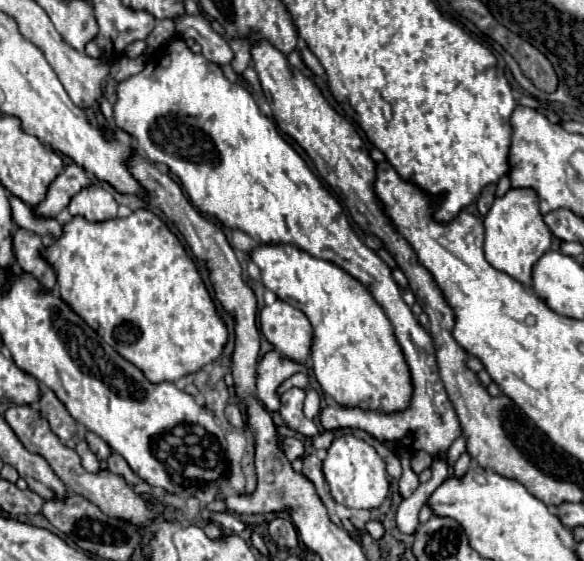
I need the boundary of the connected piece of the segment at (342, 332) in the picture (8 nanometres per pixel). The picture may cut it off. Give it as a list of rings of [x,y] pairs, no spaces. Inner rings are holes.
[[[262,245],[262,247],[256,247],[250,253],[250,257],[258,265],[262,283],[266,285],[266,289],[274,291],[282,301],[298,303],[296,307],[312,323],[314,375],[328,397],[332,397],[340,407],[358,407],[358,409],[368,409],[378,413],[398,413],[410,405],[412,379],[410,379],[410,369],[406,365],[404,353],[394,337],[392,325],[384,309],[374,301],[370,291],[360,281],[350,277],[338,265],[324,259],[316,259],[294,245]]]

